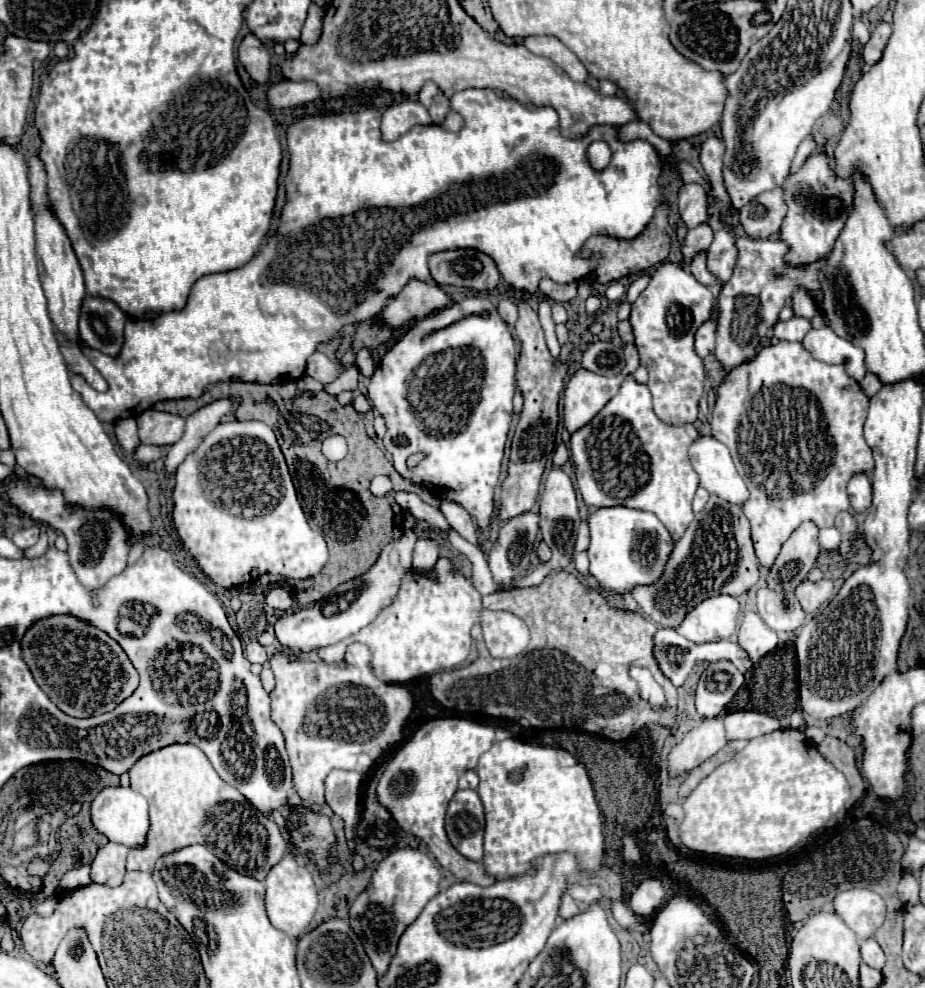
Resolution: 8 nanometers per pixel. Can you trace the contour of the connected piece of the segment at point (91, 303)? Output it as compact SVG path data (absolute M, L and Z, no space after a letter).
M85 295L79 313L79 337L85 345L115 357L123 345L125 321L127 315L113 301Z

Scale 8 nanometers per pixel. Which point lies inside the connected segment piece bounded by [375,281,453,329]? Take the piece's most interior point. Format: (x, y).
(418, 300)

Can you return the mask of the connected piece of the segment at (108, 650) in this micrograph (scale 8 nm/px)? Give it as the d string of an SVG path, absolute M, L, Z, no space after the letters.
M57 615L57 617L47 617L37 621L23 637L21 647L29 651L29 661L31 661L31 673L39 687L47 693L47 697L67 715L71 717L93 717L101 715L107 711L113 711L121 701L125 701L139 685L139 675L135 667L131 665L129 657L125 651L119 647L117 641L113 641L107 633L99 631L97 627L79 621L69 615Z

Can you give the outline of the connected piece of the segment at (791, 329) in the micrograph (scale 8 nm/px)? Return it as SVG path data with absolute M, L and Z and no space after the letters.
M793 317L795 321L779 323L779 337L785 341L801 341L811 329L811 321L805 317Z

